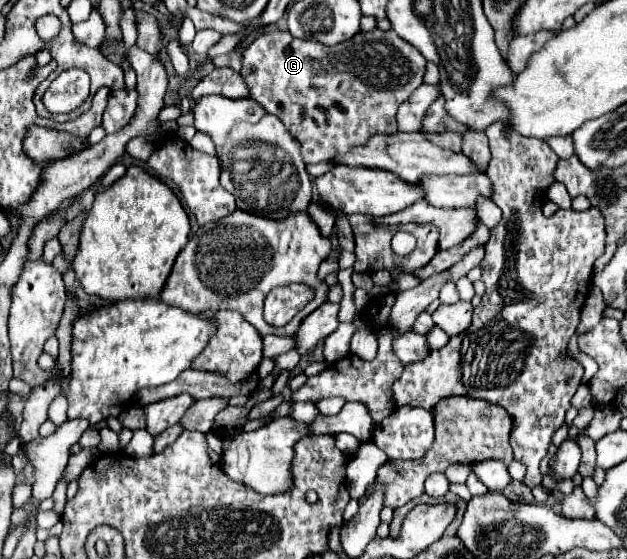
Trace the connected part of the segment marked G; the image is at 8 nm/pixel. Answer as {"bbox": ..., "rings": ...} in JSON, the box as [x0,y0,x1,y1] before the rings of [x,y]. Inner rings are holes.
{"bbox":[242,31,426,163],"rings":[[[288,31],[260,33],[244,51],[242,79],[250,87],[250,97],[268,113],[274,113],[300,143],[306,163],[330,161],[336,153],[346,153],[354,145],[364,145],[376,133],[396,133],[394,115],[398,107],[424,83],[426,59],[414,45],[400,39],[394,31],[358,33],[350,41],[336,47],[326,47],[318,41],[296,39]]]}

